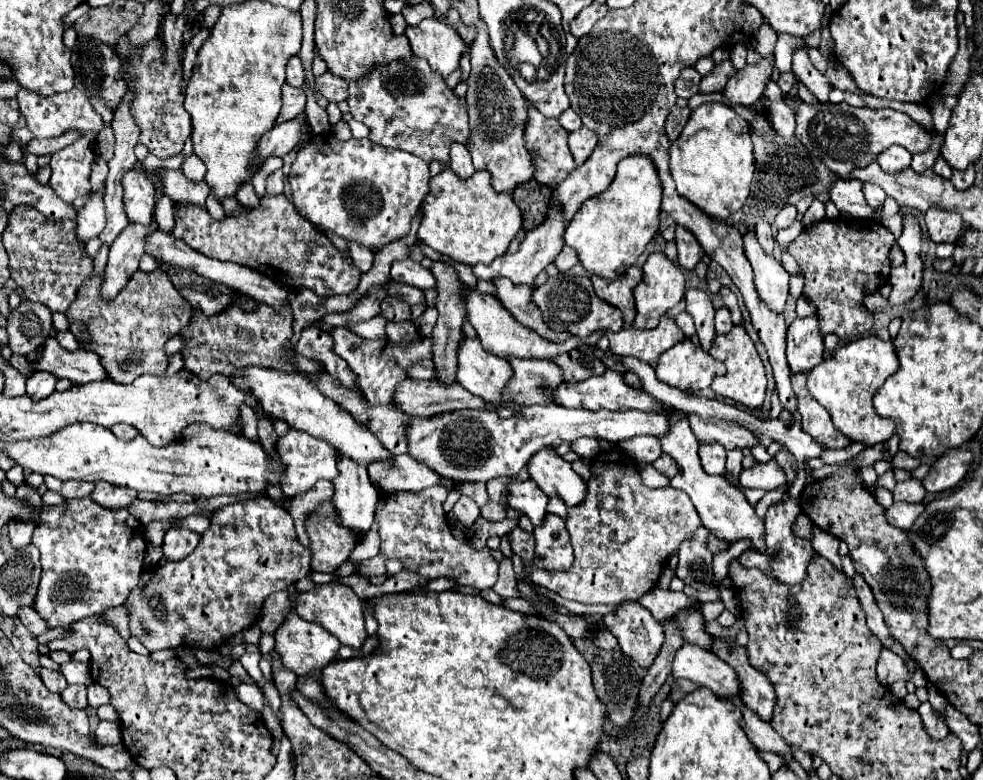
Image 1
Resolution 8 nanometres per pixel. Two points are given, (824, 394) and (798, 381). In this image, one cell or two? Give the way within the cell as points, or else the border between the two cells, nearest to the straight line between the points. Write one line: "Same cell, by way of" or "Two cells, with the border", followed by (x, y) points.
Two cells, with the border (807, 374), (809, 394), (828, 411), (836, 429), (853, 442)

